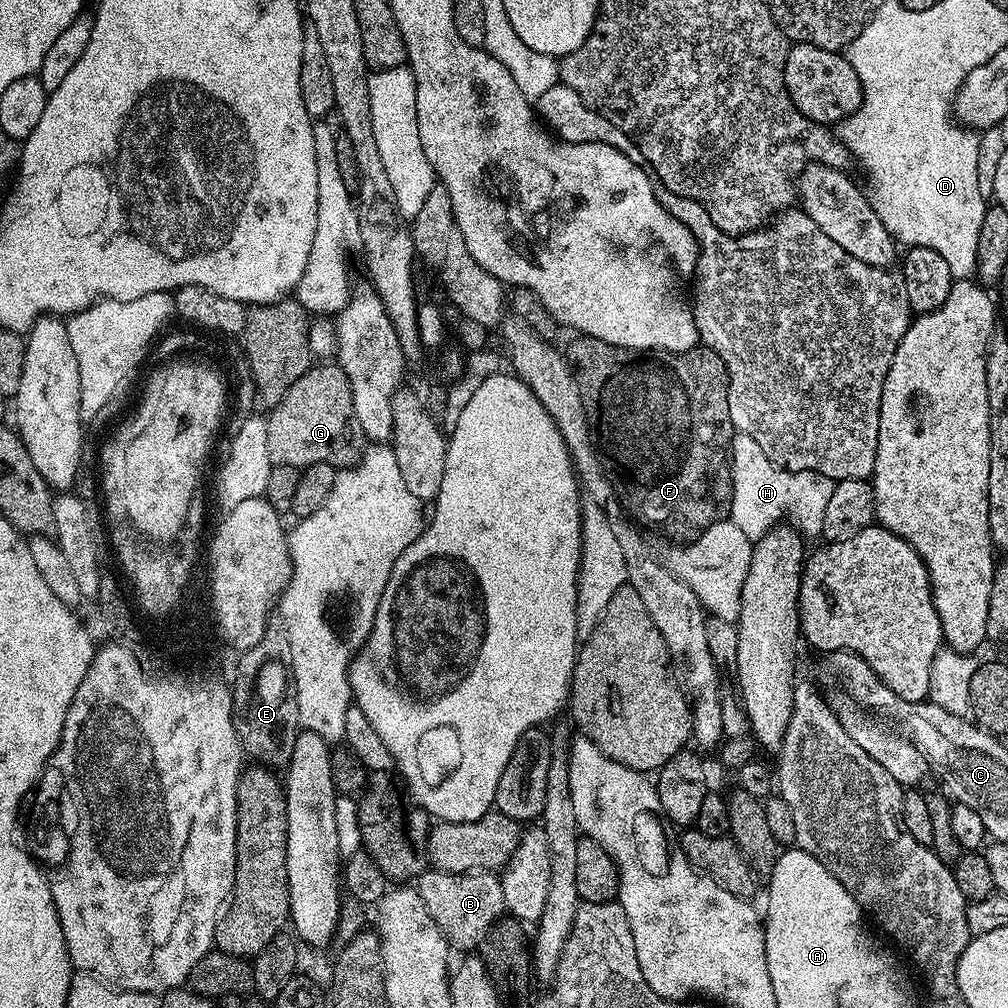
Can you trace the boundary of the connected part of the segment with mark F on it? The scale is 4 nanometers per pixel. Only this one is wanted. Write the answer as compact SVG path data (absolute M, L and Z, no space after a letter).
M583 334L577 335L575 339L576 341L569 348L566 348L566 359L569 368L573 370L574 381L578 384L575 395L580 399L581 406L584 407L582 420L589 424L589 434L592 436L592 444L596 452L600 455L599 459L604 468L604 474L618 489L623 507L629 513L632 511L637 516L635 519L641 525L649 524L650 527L665 532L672 539L672 542L691 542L707 528L725 519L732 510L732 457L730 453L734 429L730 418L730 406L728 405L728 371L724 369L722 358L718 358L718 354L707 350L666 352L663 350L623 348Z

